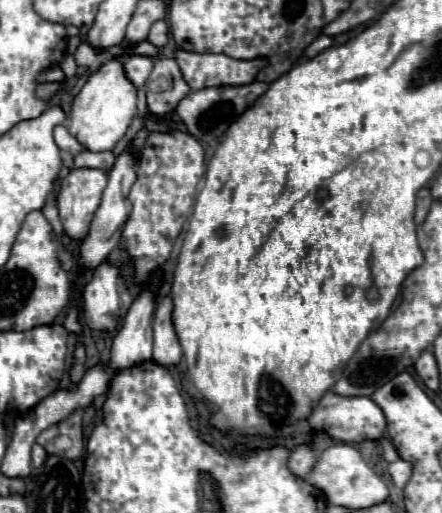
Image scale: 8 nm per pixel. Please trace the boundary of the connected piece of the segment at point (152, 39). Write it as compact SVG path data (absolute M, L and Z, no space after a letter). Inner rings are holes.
M161 19L161 21L155 21L149 35L147 35L147 41L155 47L163 47L167 41L169 41L169 27L167 23Z

